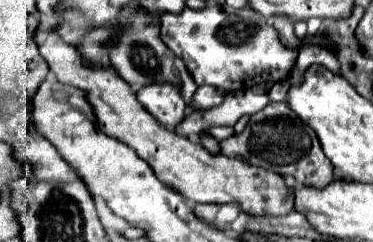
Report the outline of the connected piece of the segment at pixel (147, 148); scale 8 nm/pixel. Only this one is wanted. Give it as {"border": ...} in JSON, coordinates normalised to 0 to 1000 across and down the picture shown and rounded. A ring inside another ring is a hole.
{"border":[[[118,107],[118,132],[123,157],[107,182],[107,223],[129,256],[129,281],[145,298],[155,339],[225,372],[268,504],[268,537],[359,612],[365,636],[402,678],[413,719],[434,752],[450,752],[450,769],[472,769],[472,785],[483,785],[504,835],[584,851],[638,843],[643,868],[670,893],[767,893],[788,868],[788,785],[751,719],[729,719],[729,702],[697,702],[692,686],[643,669],[638,653],[611,653],[601,636],[563,636],[531,587],[509,587],[493,562],[440,537],[440,521],[429,521],[386,455],[386,438],[375,438],[349,355],[290,273],[273,289],[241,281],[236,256],[214,240],[204,198],[177,182],[150,140],[145,107]]]}

